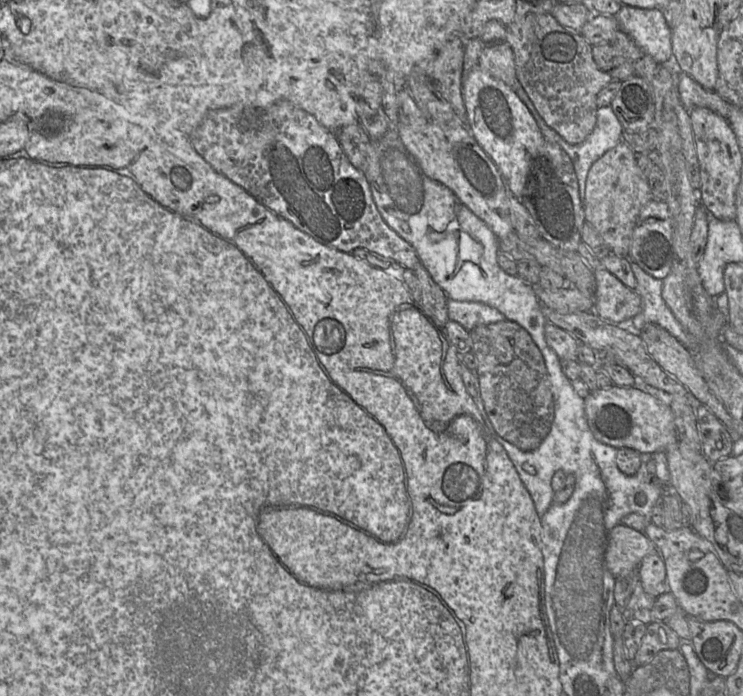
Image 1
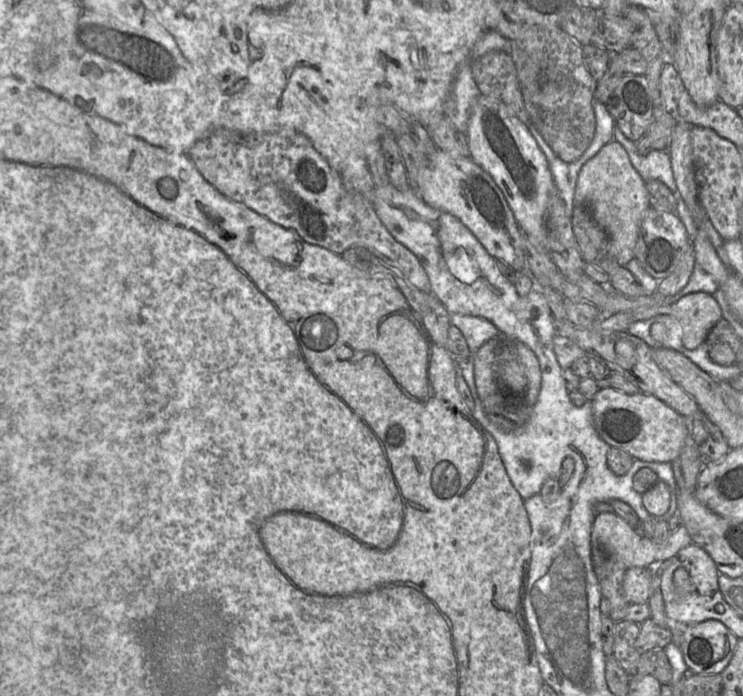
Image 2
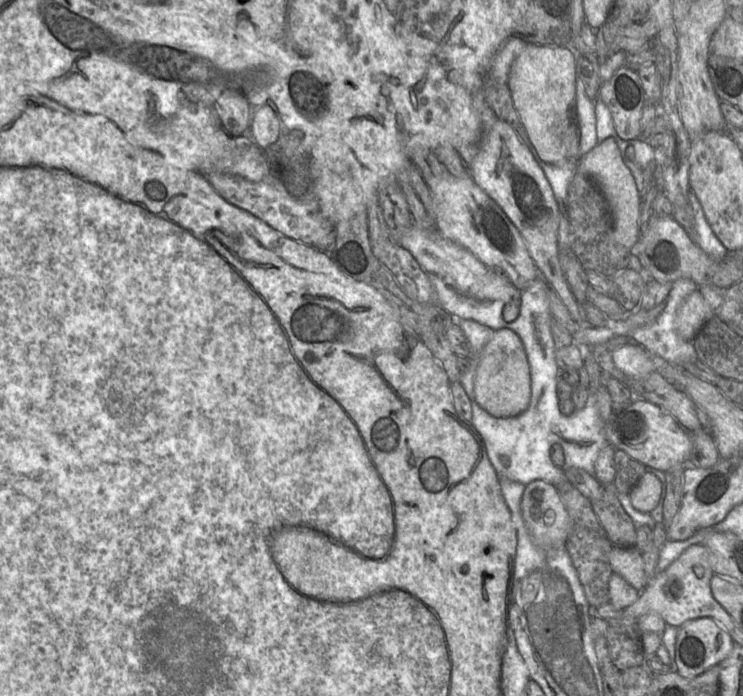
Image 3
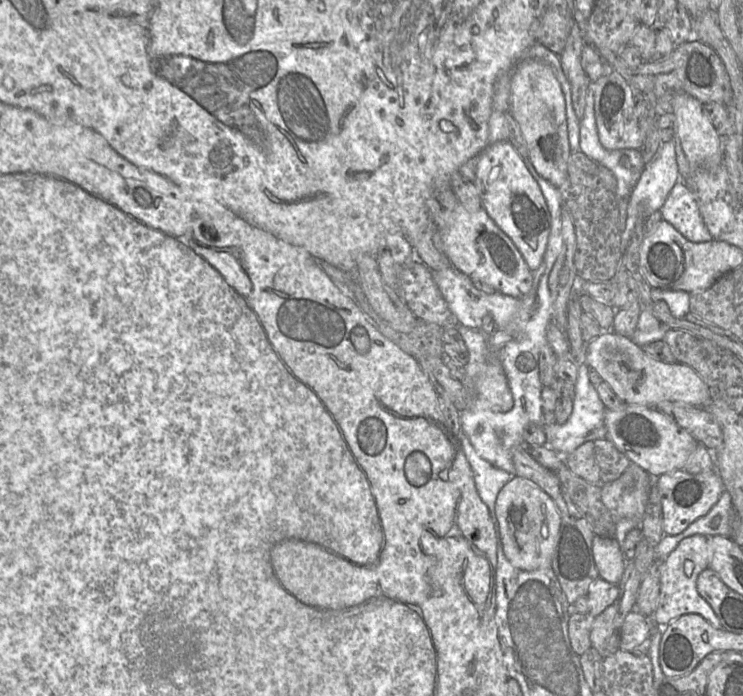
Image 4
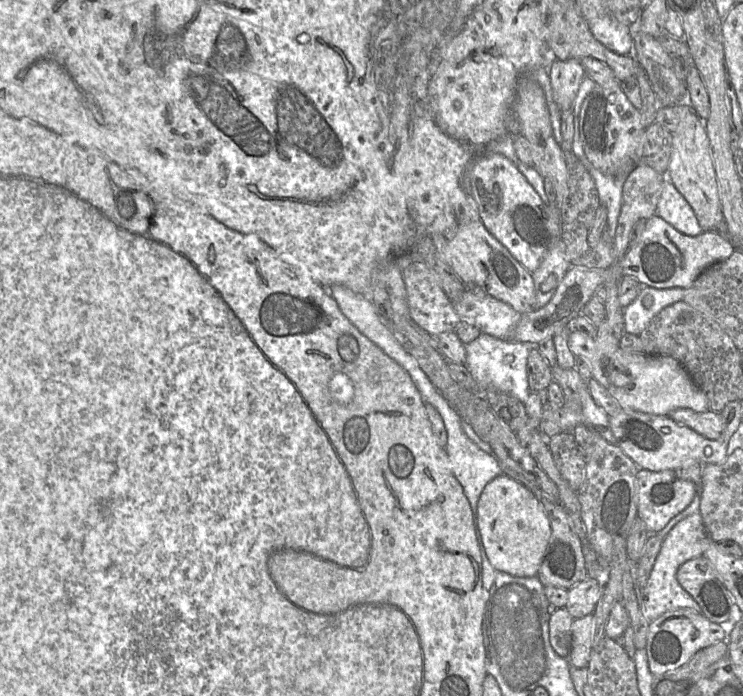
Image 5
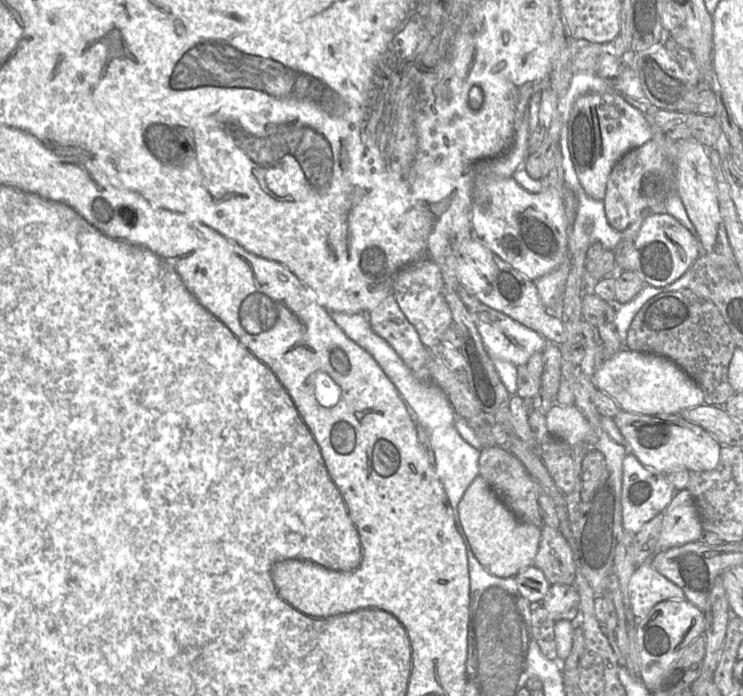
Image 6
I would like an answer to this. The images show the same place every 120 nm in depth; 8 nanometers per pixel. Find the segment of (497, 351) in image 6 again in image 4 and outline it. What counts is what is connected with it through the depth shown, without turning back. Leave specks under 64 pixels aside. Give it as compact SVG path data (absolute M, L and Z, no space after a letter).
M453 266L443 270L433 271L432 276L443 298L447 302L455 322L458 324L462 324L469 328L480 329L483 326L483 317L485 315L491 315L495 330L505 329L509 326L519 310L520 299L500 292L495 292L493 294L485 293L476 288L470 277Z

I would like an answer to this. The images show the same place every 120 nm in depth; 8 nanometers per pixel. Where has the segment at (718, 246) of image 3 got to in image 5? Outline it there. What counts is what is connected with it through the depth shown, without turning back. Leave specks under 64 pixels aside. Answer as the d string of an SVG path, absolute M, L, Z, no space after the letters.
M669 179L663 184L656 214L685 235L703 232L692 207Z

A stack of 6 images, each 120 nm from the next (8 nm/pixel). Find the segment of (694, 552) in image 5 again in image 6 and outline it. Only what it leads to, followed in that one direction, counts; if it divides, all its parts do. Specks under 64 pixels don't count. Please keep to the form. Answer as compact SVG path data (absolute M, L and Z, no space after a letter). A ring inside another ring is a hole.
M689 490L675 492L663 512L657 552L701 540L703 528ZM651 562L637 566L629 581L629 602L636 617L646 616L662 601L684 599L683 590L658 572Z

